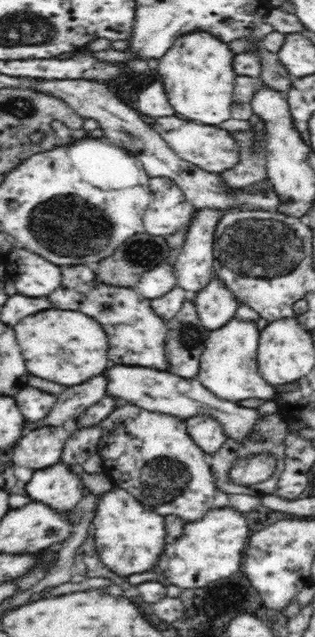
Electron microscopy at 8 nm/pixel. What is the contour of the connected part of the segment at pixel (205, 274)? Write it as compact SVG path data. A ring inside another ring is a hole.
M195 209L192 213L192 219L188 226L185 241L179 249L177 262L174 264L174 273L177 284L194 295L209 284L209 280L213 277L213 240L215 240L215 226L219 222L219 218L228 210L221 209Z

